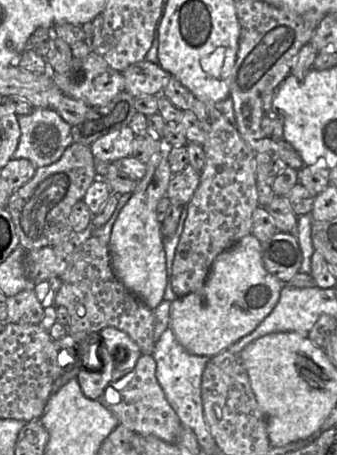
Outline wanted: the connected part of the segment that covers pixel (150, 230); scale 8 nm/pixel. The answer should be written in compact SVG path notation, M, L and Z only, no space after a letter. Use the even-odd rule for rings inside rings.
M164 144L163 148L154 153L146 163L146 174L138 181L129 201L120 211L112 227L109 242L111 265L115 276L133 295L139 298L151 310L154 310L162 302L166 288L166 259L161 233L161 222L157 215L157 205L166 196L169 182L173 176L168 162L170 147L173 146Z

